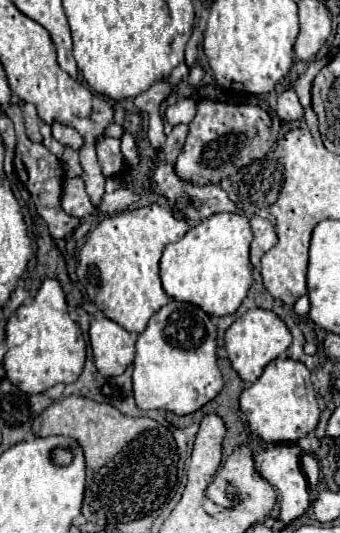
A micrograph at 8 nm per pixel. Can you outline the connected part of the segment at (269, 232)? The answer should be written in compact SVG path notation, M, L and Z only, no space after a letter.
M251 216L251 228L255 234L251 242L251 264L257 268L263 254L269 252L277 244L277 232L269 220L259 218L259 216Z

